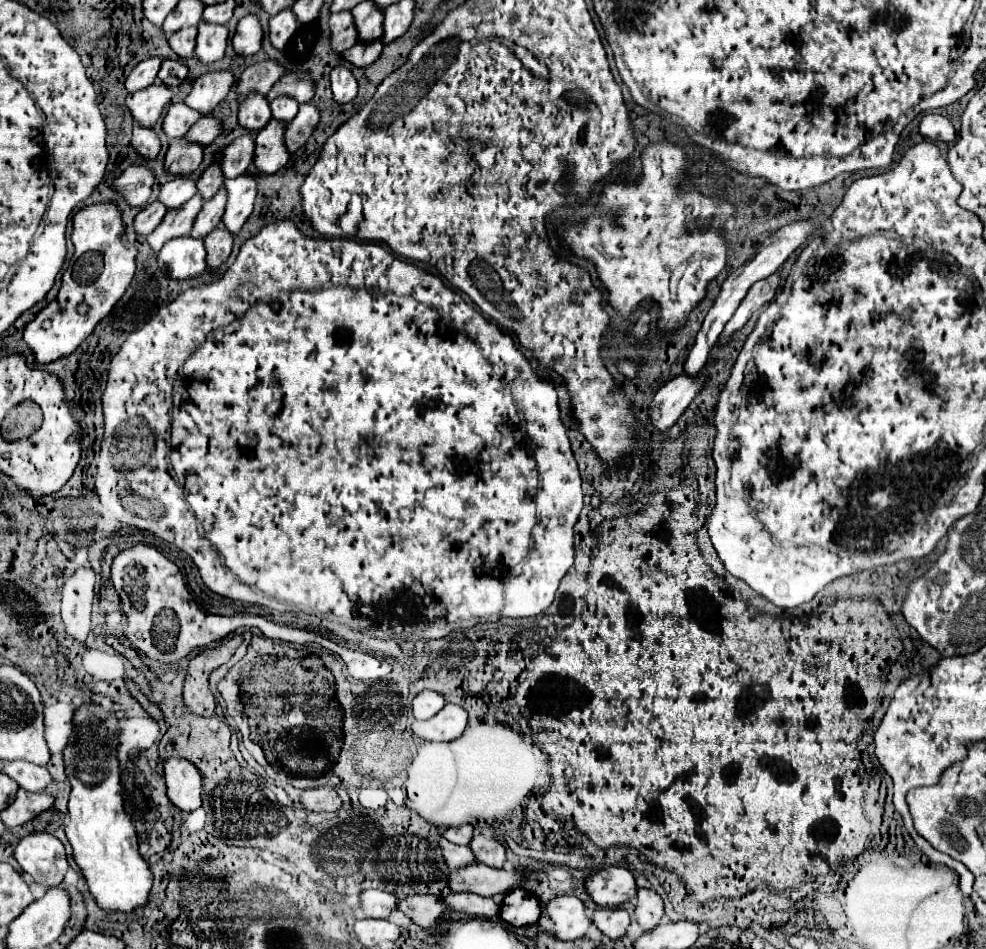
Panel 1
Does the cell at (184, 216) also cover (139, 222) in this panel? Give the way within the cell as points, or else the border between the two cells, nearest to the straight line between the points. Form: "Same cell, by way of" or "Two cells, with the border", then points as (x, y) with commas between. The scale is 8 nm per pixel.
Two cells, with the border (145, 236), (148, 236), (160, 225), (169, 210)

